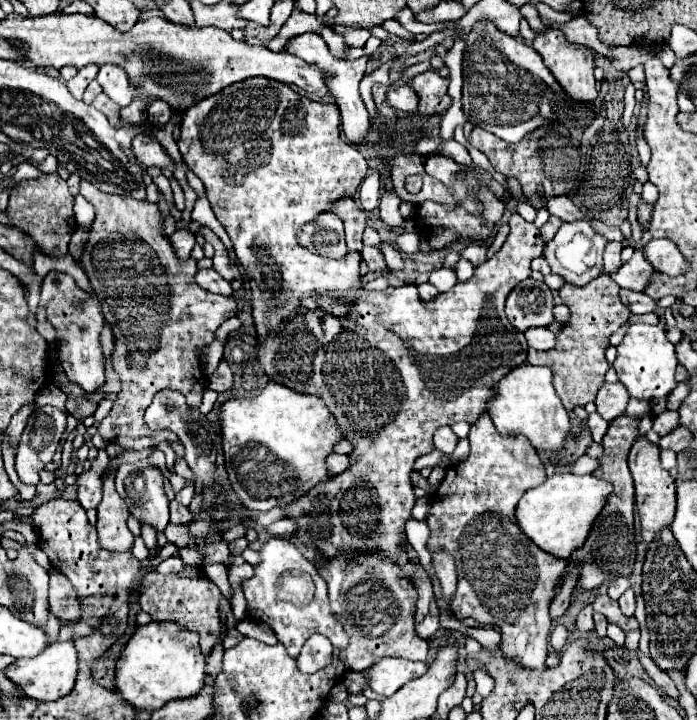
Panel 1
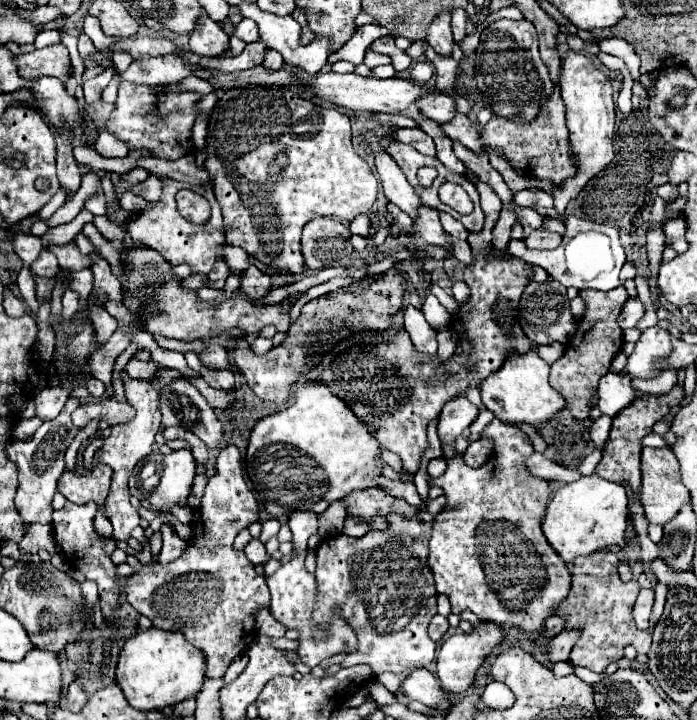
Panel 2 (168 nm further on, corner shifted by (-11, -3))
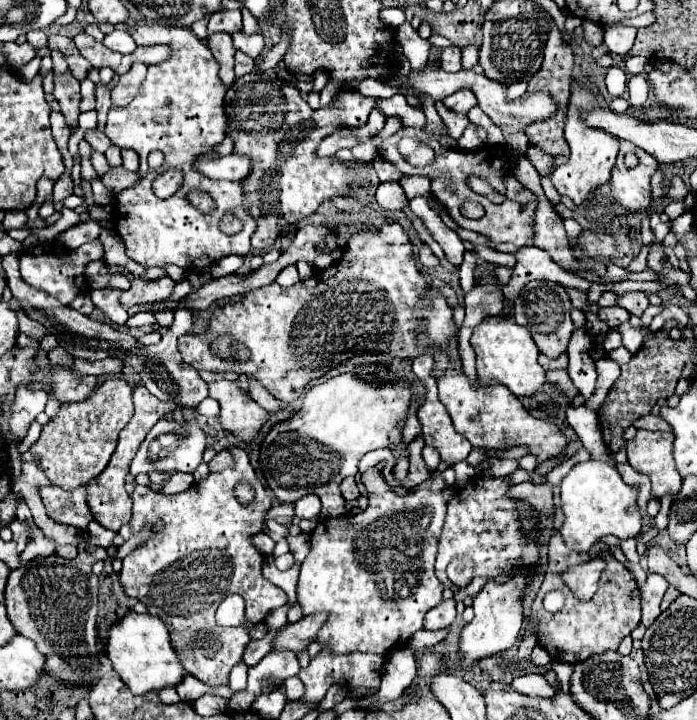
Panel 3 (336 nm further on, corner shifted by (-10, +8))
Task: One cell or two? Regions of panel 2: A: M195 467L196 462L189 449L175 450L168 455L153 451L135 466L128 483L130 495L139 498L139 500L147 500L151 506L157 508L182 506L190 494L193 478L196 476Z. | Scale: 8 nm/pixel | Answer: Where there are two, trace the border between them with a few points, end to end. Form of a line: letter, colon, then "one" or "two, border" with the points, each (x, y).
A: one

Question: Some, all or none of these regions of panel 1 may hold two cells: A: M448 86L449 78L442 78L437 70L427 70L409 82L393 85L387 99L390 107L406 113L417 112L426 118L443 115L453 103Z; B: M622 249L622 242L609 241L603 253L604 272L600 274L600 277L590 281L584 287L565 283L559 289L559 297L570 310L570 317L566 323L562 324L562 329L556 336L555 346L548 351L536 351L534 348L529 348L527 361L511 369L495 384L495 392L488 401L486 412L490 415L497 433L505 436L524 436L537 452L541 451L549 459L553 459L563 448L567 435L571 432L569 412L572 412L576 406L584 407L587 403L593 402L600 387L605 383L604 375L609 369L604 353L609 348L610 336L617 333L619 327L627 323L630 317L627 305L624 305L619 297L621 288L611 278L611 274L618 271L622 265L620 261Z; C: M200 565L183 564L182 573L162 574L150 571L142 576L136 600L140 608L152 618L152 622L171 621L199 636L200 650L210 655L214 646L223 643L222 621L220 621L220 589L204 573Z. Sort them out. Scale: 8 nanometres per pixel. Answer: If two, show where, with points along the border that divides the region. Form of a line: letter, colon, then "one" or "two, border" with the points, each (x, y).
A: two, border (409, 82), (418, 97), (417, 111)
B: two, border (527, 361), (535, 365), (544, 365), (550, 370), (553, 388), (569, 411)
C: one

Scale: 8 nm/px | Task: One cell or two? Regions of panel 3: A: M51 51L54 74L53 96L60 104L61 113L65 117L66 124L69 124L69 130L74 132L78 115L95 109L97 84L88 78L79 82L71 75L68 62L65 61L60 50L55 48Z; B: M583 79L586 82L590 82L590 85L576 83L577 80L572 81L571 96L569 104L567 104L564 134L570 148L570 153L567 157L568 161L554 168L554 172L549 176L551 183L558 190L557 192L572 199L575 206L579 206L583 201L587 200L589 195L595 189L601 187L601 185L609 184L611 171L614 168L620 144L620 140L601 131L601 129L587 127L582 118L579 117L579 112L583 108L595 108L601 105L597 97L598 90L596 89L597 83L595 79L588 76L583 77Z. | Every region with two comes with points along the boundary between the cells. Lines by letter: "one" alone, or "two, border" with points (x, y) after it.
A: two, border (79, 82), (80, 100), (78, 109), (81, 112)
B: one

